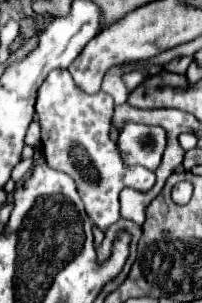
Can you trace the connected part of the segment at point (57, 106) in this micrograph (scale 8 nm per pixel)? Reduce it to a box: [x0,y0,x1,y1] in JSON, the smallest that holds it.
[36,70,154,232]

